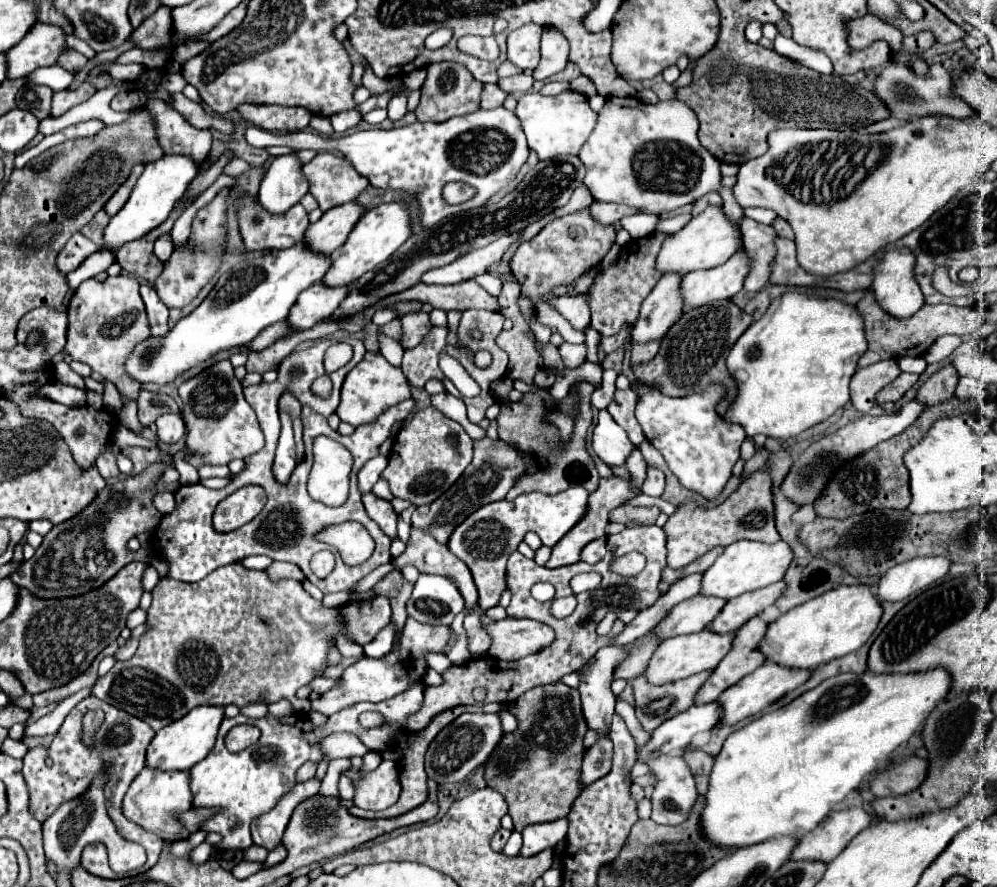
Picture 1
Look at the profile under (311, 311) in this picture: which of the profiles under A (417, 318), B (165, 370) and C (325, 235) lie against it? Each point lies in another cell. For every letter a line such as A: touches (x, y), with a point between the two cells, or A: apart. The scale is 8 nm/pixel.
A: apart
B: touches (297, 297)
C: apart

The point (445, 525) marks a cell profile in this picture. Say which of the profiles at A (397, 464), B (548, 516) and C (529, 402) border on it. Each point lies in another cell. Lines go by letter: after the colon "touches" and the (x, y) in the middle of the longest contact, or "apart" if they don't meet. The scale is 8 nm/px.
A: touches (455, 482)
B: touches (470, 514)
C: touches (509, 443)

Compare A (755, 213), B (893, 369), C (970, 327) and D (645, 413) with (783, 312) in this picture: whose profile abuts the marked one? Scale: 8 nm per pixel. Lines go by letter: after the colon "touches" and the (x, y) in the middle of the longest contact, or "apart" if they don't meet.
A: apart
B: touches (850, 381)
C: touches (864, 335)
D: touches (736, 424)

